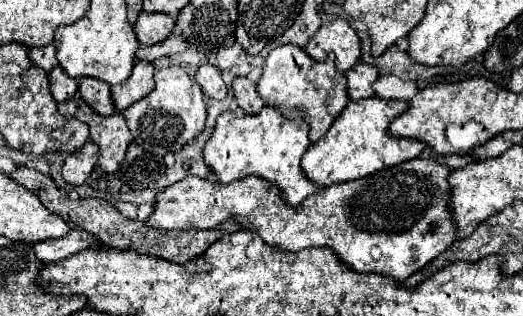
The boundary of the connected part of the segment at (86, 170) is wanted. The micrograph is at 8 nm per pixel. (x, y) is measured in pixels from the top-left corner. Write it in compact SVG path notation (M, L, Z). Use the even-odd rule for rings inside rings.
M87 141L81 149L73 151L65 163L63 163L63 177L67 183L73 185L83 185L87 181L87 177L91 175L95 163L99 157L99 149L97 145L93 145L93 141Z

